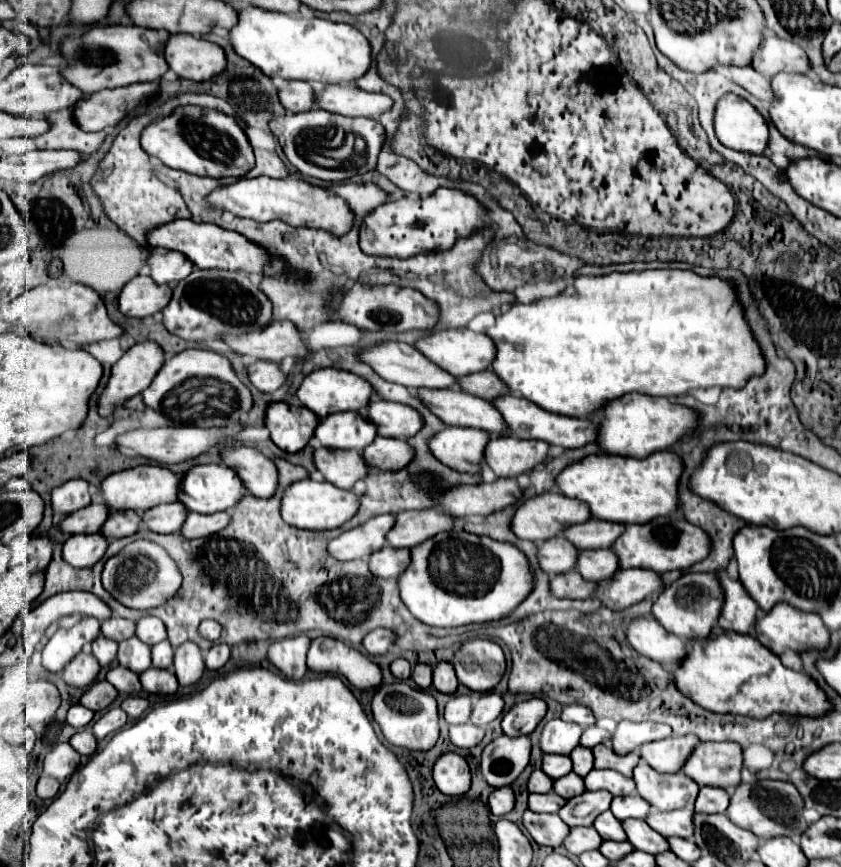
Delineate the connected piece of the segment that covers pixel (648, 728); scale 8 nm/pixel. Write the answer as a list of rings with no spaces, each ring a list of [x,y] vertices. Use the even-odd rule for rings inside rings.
[[[619,722],[615,734],[613,734],[613,750],[617,754],[629,754],[633,750],[639,750],[647,742],[663,740],[671,736],[671,728],[667,724],[657,722]]]

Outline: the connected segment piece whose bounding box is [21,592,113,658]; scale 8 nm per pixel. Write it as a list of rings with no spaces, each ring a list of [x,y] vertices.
[[[61,592],[57,596],[51,596],[37,608],[23,612],[23,642],[25,642],[25,656],[31,658],[35,646],[43,638],[49,624],[57,622],[63,616],[69,614],[81,614],[81,616],[93,616],[99,622],[111,618],[111,608],[97,598],[91,592]]]

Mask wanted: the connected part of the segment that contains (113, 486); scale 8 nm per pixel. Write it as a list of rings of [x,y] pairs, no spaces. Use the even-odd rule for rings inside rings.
[[[143,464],[143,466],[135,466],[131,470],[123,470],[123,472],[115,472],[115,474],[107,476],[101,484],[101,492],[103,492],[105,504],[113,510],[121,510],[121,508],[149,510],[159,504],[177,502],[179,486],[181,486],[181,478],[175,472],[171,472],[169,468],[159,466],[159,464]]]

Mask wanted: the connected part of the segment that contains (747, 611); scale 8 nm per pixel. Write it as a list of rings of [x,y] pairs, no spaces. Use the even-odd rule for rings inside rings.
[[[725,572],[719,574],[721,584],[725,588],[725,604],[721,610],[719,626],[727,632],[739,632],[739,634],[751,634],[755,620],[757,620],[757,602],[745,592],[741,582],[729,580]]]

